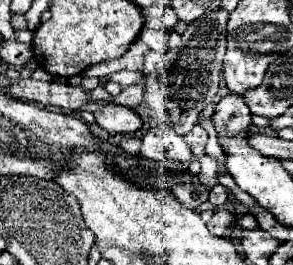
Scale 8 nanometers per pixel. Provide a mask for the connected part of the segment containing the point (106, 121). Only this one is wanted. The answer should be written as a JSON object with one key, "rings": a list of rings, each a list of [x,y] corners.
{"rings":[[[106,106],[94,116],[98,126],[110,134],[132,134],[142,126],[140,116],[126,106]]]}

